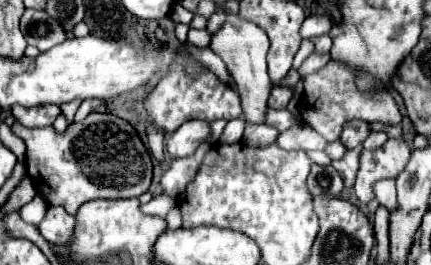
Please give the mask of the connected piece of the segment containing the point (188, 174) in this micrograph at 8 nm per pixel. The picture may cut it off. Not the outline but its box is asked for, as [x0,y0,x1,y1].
[160,144,212,198]

